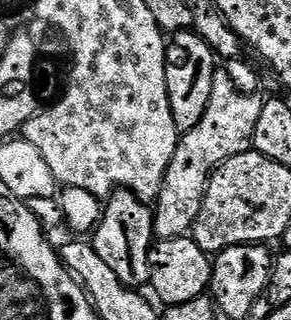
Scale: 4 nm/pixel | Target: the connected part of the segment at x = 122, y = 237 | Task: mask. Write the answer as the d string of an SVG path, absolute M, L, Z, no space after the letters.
M121 190L106 200L99 216L99 225L93 232L93 242L105 265L117 273L124 287L143 289L151 282L149 253L154 235L155 217L152 208L132 191Z

